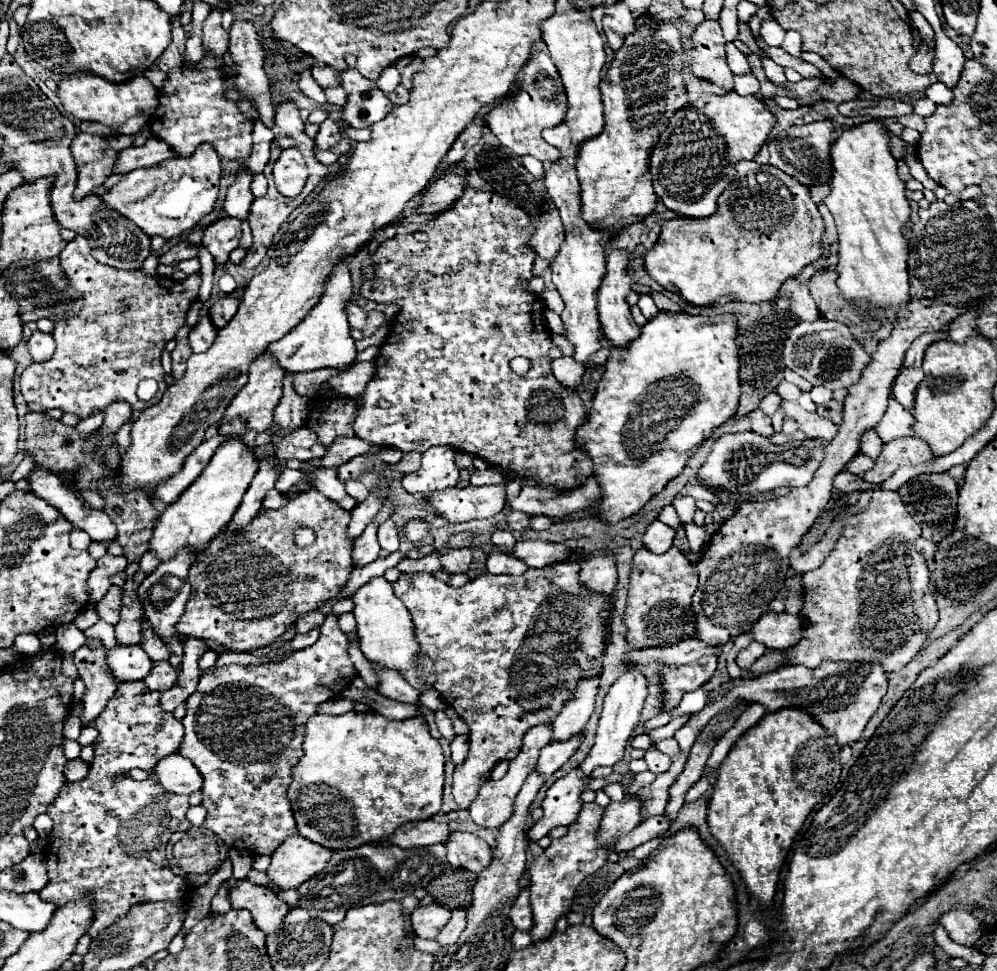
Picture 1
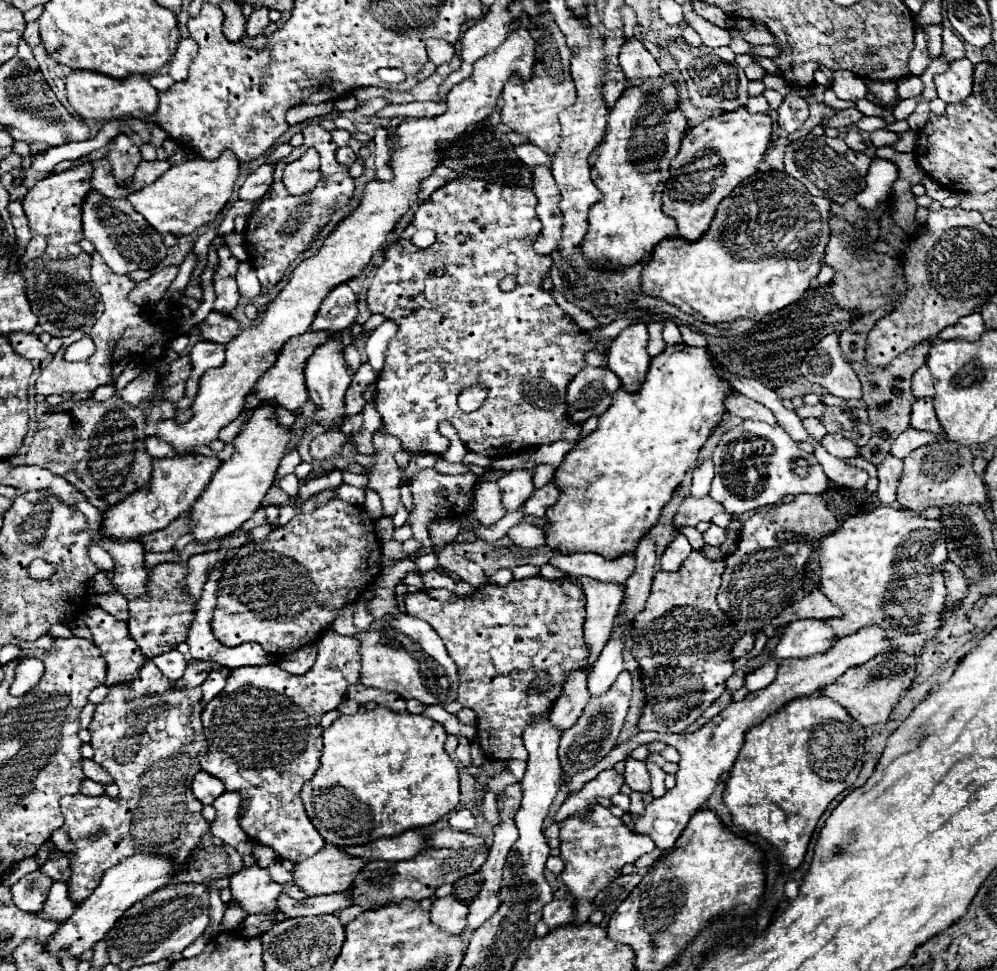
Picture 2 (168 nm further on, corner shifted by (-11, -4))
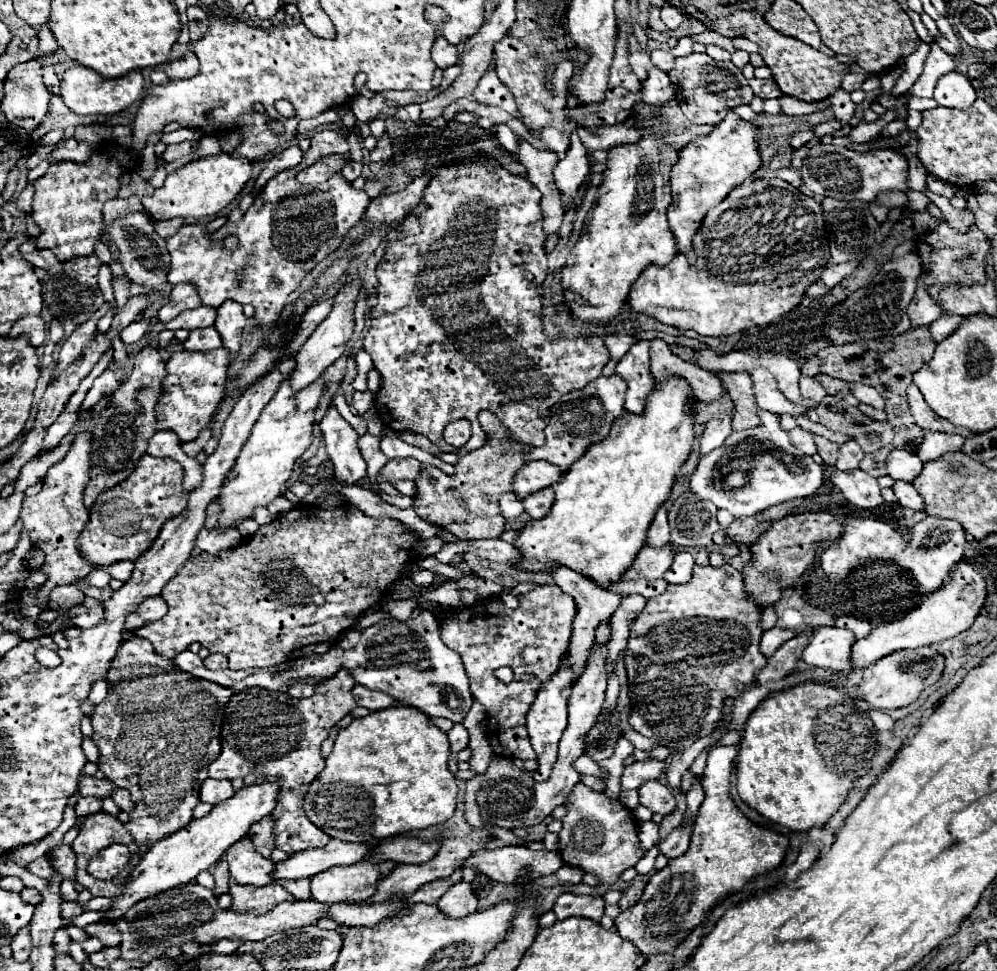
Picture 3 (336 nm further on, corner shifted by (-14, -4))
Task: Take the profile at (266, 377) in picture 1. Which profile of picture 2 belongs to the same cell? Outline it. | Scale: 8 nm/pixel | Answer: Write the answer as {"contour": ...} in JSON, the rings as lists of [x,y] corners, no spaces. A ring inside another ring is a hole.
{"contour":[[[313,330],[287,340],[277,356],[277,362],[257,380],[253,394],[263,402],[275,402],[277,406],[281,406],[289,412],[299,410],[305,404],[305,400],[309,398],[307,388],[305,388],[305,380],[303,380],[303,364],[307,362],[307,358],[311,356],[315,346],[319,346],[323,340],[327,340],[327,332],[313,332]]]}

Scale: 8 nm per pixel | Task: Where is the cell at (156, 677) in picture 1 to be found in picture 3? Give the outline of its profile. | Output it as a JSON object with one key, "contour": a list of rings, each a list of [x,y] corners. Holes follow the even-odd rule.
{"contour":[[[210,654],[204,662],[206,662],[206,668],[210,668],[210,670],[228,668],[228,658],[224,654]]]}

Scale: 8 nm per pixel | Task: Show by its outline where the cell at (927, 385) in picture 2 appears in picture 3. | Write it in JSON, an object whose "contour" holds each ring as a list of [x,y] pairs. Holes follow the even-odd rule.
{"contour":[[[914,384],[908,388],[908,404],[910,404],[910,412],[916,420],[916,424],[924,430],[934,430],[934,432],[946,432],[946,434],[960,434],[964,438],[974,438],[978,436],[976,432],[970,432],[966,428],[958,428],[942,418],[938,418],[938,414],[926,404],[924,396],[918,392],[918,388],[914,388]]]}

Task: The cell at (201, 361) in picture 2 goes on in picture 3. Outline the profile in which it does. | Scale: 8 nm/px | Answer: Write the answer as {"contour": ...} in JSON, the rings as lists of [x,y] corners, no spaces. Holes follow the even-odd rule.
{"contour":[[[224,348],[214,352],[180,350],[168,358],[166,372],[166,378],[162,380],[162,398],[156,404],[156,430],[172,430],[182,444],[196,440],[204,428],[210,428],[220,410],[220,402],[224,400],[228,352]]]}

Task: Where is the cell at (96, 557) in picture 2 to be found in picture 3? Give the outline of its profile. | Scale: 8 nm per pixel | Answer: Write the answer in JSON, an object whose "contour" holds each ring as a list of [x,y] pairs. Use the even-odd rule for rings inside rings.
{"contour":[[[122,562],[122,564],[114,564],[116,568],[108,568],[106,572],[112,576],[112,578],[118,578],[122,582],[128,582],[132,572],[134,572],[134,564],[132,562]]]}

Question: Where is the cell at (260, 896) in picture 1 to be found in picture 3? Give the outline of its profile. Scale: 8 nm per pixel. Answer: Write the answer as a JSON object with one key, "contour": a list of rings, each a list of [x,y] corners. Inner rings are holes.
{"contour":[[[242,838],[226,850],[226,860],[230,866],[230,876],[238,884],[266,886],[270,884],[270,868],[274,868],[272,860],[264,858],[256,852],[250,838]]]}

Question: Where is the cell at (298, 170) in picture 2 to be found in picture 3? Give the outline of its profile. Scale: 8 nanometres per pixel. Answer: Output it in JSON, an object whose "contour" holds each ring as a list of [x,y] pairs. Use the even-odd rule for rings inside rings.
{"contour":[[[344,154],[344,156],[324,156],[318,164],[310,166],[310,168],[304,168],[298,172],[296,180],[304,186],[310,186],[310,184],[318,184],[318,182],[326,182],[328,178],[332,178],[336,172],[340,172],[346,164],[350,162],[350,154]]]}

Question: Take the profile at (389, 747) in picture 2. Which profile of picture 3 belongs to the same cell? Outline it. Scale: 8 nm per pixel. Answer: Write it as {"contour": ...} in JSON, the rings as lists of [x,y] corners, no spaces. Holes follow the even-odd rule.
{"contour":[[[396,704],[364,718],[356,718],[348,728],[340,730],[334,750],[326,760],[326,768],[310,784],[310,790],[304,796],[306,816],[330,838],[372,846],[380,840],[400,836],[410,830],[444,824],[452,818],[458,796],[456,778],[448,770],[448,756],[448,736],[418,708]]]}

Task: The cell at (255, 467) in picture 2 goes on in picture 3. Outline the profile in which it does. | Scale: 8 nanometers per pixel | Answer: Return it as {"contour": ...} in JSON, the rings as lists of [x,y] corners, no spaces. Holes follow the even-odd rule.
{"contour":[[[318,378],[314,384],[298,392],[290,388],[290,380],[284,380],[280,384],[280,390],[266,404],[260,418],[252,426],[252,432],[222,486],[220,528],[234,528],[244,518],[250,518],[256,506],[266,506],[268,502],[280,496],[284,484],[292,476],[296,460],[312,444],[314,410],[318,408],[318,402],[326,386],[328,386],[326,378]]]}

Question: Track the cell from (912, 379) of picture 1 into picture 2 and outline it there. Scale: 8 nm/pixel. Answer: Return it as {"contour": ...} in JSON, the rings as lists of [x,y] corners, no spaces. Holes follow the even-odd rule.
{"contour":[[[917,398],[911,406],[911,426],[919,430],[929,430],[935,434],[941,434],[941,424],[937,422],[935,410],[933,410],[933,398]]]}

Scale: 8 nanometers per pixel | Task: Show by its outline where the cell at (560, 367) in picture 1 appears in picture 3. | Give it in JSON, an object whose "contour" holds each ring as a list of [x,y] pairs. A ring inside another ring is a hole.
{"contour":[[[600,376],[598,380],[592,380],[580,390],[574,390],[566,396],[566,402],[562,408],[554,408],[554,418],[550,418],[544,434],[546,444],[542,448],[532,448],[528,452],[528,460],[548,460],[560,468],[570,468],[592,444],[602,442],[614,420],[618,420],[624,414],[624,394],[626,394],[626,380],[620,376]]]}

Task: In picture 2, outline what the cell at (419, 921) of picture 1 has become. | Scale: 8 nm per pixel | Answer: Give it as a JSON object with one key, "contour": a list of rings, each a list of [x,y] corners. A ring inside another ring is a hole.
{"contour":[[[447,896],[447,898],[437,898],[431,906],[431,922],[449,932],[449,934],[461,934],[465,924],[467,924],[467,906],[461,904],[459,900],[455,900],[453,896]]]}

